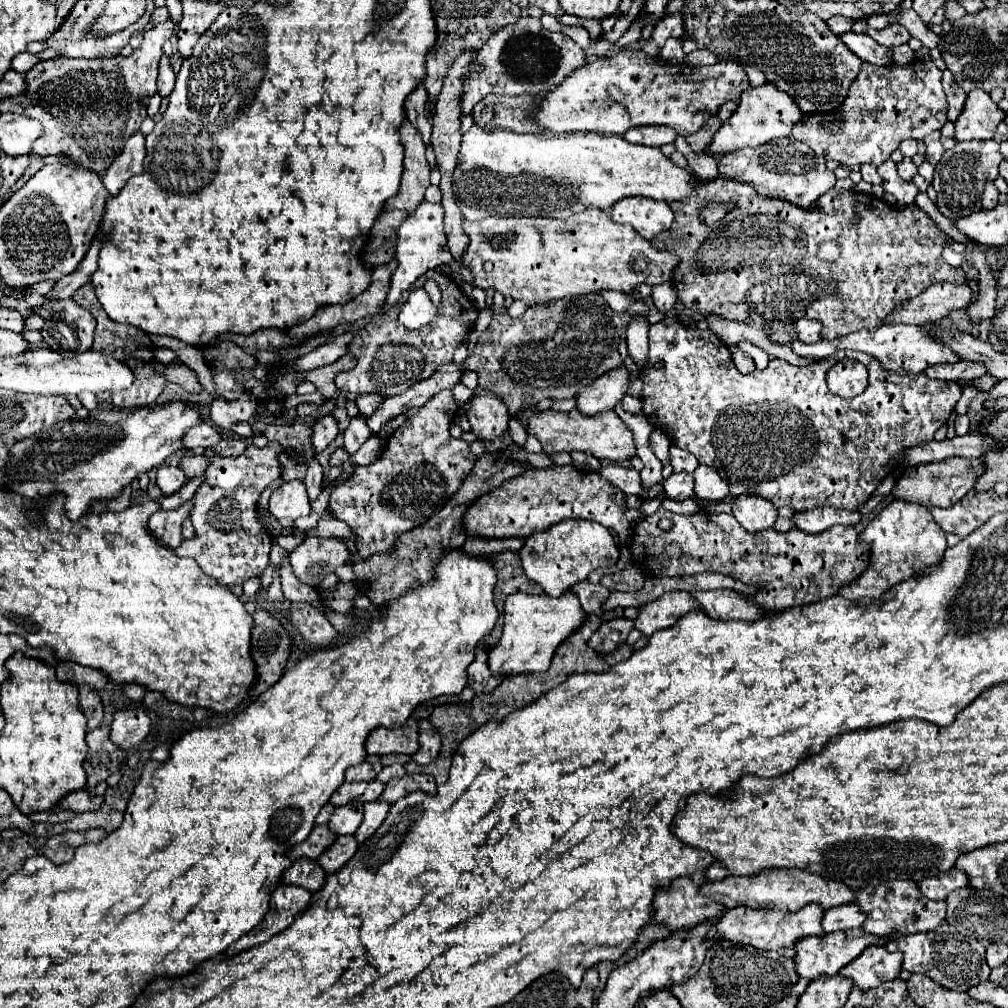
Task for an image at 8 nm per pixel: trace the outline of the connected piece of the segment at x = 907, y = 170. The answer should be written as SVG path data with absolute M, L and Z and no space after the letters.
M903 159L899 165L899 175L905 179L905 181L911 181L915 175L917 175L917 167L911 159Z

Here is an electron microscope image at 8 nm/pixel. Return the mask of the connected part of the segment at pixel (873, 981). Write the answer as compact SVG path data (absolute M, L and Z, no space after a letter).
M869 947L845 965L839 975L849 977L855 987L867 991L885 981L897 979L901 973L901 959L901 953L889 953L885 947Z

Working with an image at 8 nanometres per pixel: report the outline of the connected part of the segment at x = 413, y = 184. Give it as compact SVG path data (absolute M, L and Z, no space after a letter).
M403 121L399 133L405 147L403 179L399 193L387 201L385 211L405 209L411 213L423 201L425 189L429 187L429 163L425 159L425 143L421 141L419 131L409 121Z

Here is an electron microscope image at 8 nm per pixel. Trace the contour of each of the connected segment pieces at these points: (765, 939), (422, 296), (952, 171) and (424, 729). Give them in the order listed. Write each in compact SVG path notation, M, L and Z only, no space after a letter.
M805 905L803 909L789 913L789 911L777 911L777 909L751 909L751 907L733 907L727 909L711 929L709 929L709 939L725 939L741 945L751 945L755 949L765 949L765 951L777 951L789 959L795 957L795 943L803 937L809 935L825 935L821 929L821 917L823 917L823 907L817 905Z
M421 289L413 291L399 311L399 323L405 325L407 329L419 329L431 323L433 317L435 317L435 305L431 303L429 295Z
M995 139L977 141L977 143L955 143L953 149L945 151L941 163L935 167L933 187L937 191L937 207L949 219L967 217L973 211L981 211L981 195L983 185L987 181L995 181L999 175L999 163L1003 155L999 153L999 143Z
M419 721L419 723L421 723L419 751L413 755L413 761L419 763L419 765L429 765L439 755L441 737L439 737L439 733L433 729L433 725L429 721Z

